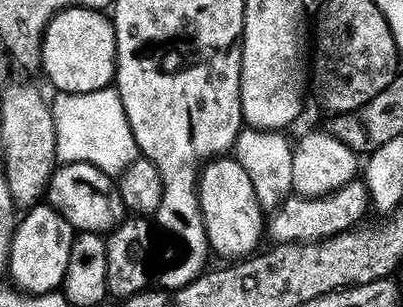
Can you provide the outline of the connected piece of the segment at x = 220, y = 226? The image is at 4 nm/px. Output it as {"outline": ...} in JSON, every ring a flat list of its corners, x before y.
{"outline":[[231,156,206,163,199,175,198,192,212,251,227,258,223,260,243,260,254,255,260,249,259,241,265,238,265,210,259,205,253,180,249,180,243,164]]}

